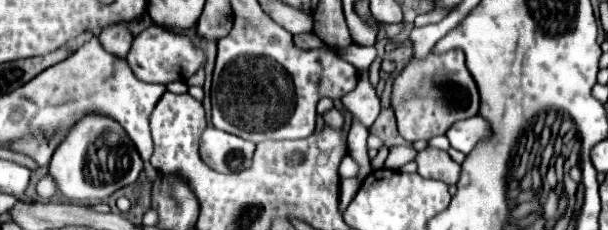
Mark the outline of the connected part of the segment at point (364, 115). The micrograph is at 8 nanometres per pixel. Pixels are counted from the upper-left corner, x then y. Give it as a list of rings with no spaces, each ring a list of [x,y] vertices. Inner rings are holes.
[[[362,69],[360,77],[358,77],[358,87],[354,91],[350,91],[346,97],[342,97],[342,103],[348,105],[348,111],[356,117],[360,117],[360,121],[370,127],[374,123],[374,119],[380,113],[380,99],[376,95],[376,89],[370,83],[370,71]]]

